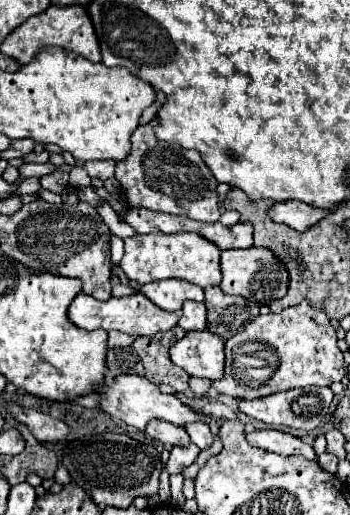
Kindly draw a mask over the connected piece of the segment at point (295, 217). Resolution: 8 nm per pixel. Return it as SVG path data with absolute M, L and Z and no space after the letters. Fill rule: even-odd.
M288 200L288 202L278 202L274 204L270 210L268 210L268 216L274 220L274 222L280 222L280 224L286 224L298 232L306 232L310 230L314 224L318 224L322 218L326 218L330 214L330 210L320 210L320 208L312 208L312 206L306 206L302 202L294 202L294 200Z

